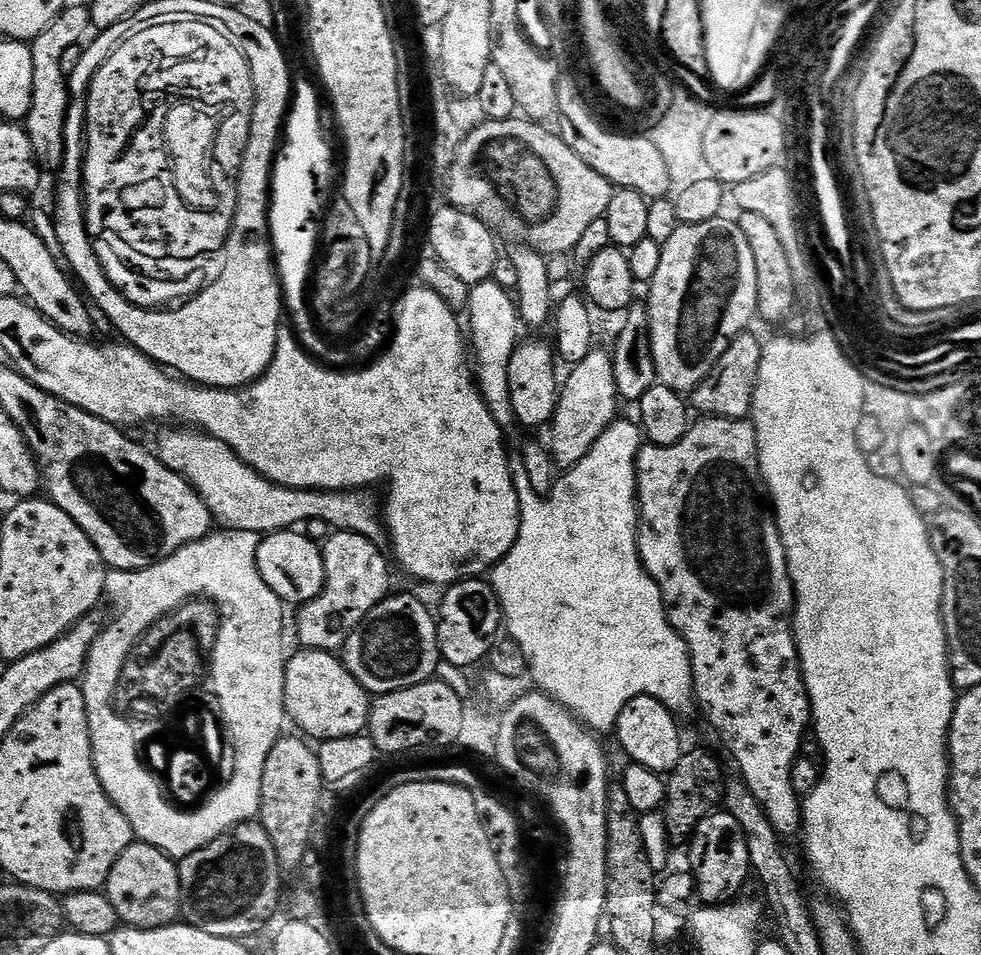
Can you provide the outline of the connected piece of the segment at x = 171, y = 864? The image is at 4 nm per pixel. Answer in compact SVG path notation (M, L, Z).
M134 842L122 850L118 862L110 870L110 878L106 885L106 895L110 906L118 914L120 924L130 928L165 928L168 924L175 924L181 919L180 899L182 886L180 885L180 869L177 861L149 844Z

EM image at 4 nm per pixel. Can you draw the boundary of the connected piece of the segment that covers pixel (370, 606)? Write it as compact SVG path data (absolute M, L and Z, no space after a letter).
M336 530L323 541L326 580L318 598L299 609L296 632L305 649L335 653L363 620L389 595L388 560L379 552L377 541L360 532Z

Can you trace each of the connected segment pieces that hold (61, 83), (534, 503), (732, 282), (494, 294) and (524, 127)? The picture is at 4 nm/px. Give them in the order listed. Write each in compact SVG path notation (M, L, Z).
M68 6L41 36L31 41L30 47L34 58L34 94L26 117L27 132L36 132L36 136L44 136L44 132L52 132L52 136L56 136L56 132L66 132L68 80L64 77L64 55L80 39L83 41L89 35L87 32L90 32L89 9Z
M623 418L613 420L612 425L598 438L598 442L594 442L594 446L588 451L586 458L582 458L582 462L567 469L564 477L561 475L555 481L551 495L547 498L542 498L537 494L534 486L531 485L523 455L513 455L509 459L508 468L512 472L512 481L520 503L520 529L514 546L510 546L510 550L490 573L490 583L500 600L502 620L506 625L507 635L514 642L518 642L518 646L522 646L522 654L526 654L528 659L528 672L536 679L535 687L539 691L545 692L546 695L554 697L563 708L570 709L585 728L590 728L597 734L611 733L616 727L618 706L629 704L639 696L649 696L662 702L680 718L690 715L692 711L695 713L698 708L690 650L686 646L684 637L668 621L668 609L664 606L664 595L660 593L659 586L644 568L643 561L640 560L638 543L640 510L636 495L636 459L640 454L641 447L642 428L639 423L631 424L630 421L623 420Z
M735 219L683 224L662 245L661 262L650 281L648 317L659 383L691 394L726 354L730 342L755 321L758 276L754 254Z
M494 280L479 281L471 287L468 300L468 318L470 320L470 344L478 352L477 385L483 400L487 404L490 414L504 432L509 443L517 440L518 436L513 432L518 426L518 421L513 410L513 400L510 398L509 362L518 347L520 328L522 321L519 316L519 307L513 295Z
M522 116L512 117L512 132L544 162L557 188L555 213L552 214L549 222L536 227L536 232L542 232L544 238L552 240L544 256L556 258L560 256L560 248L556 248L556 244L568 244L573 251L590 224L604 217L615 189L605 177L596 172L584 159L578 157L555 131L552 133L546 128L548 127Z

